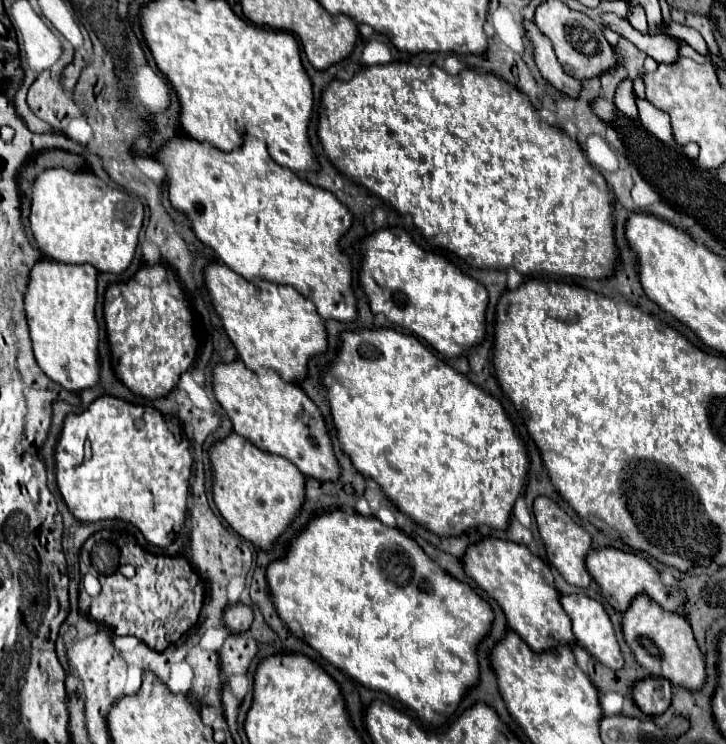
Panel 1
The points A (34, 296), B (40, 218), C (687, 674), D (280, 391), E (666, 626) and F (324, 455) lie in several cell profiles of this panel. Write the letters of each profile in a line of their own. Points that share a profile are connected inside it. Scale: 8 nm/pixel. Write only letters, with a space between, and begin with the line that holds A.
A
B
C E
D F

